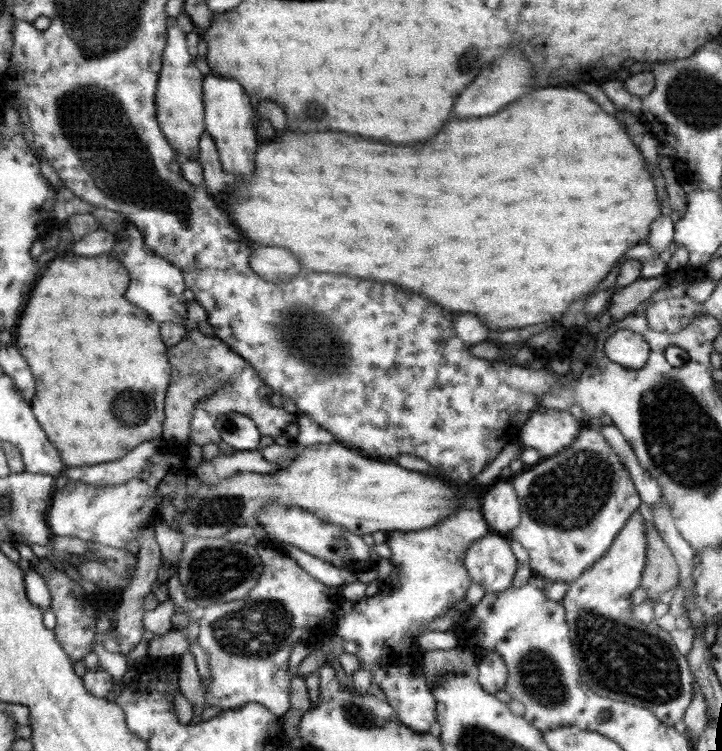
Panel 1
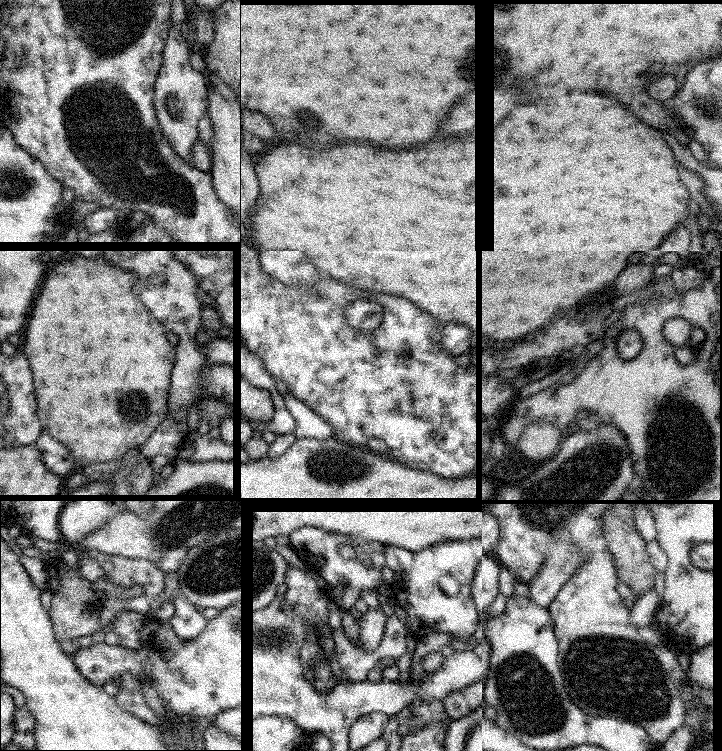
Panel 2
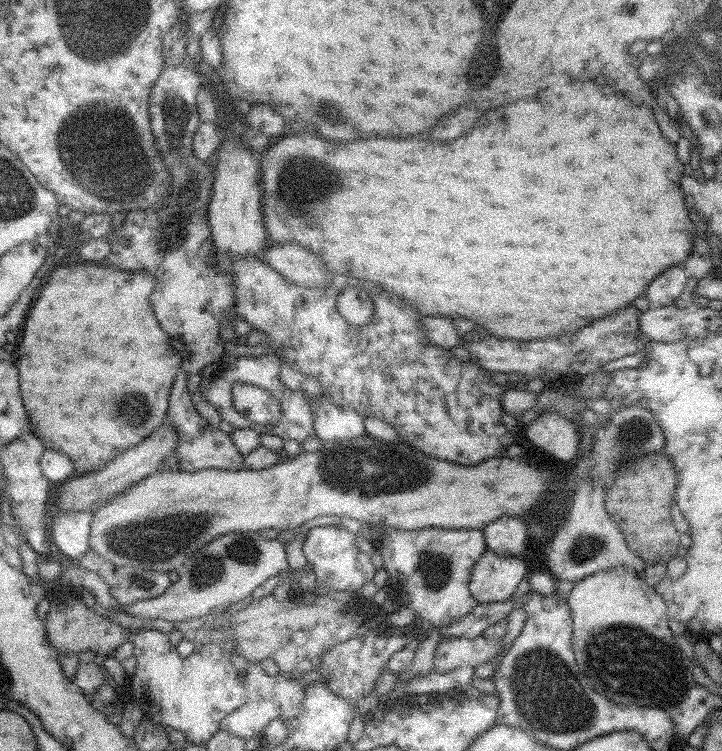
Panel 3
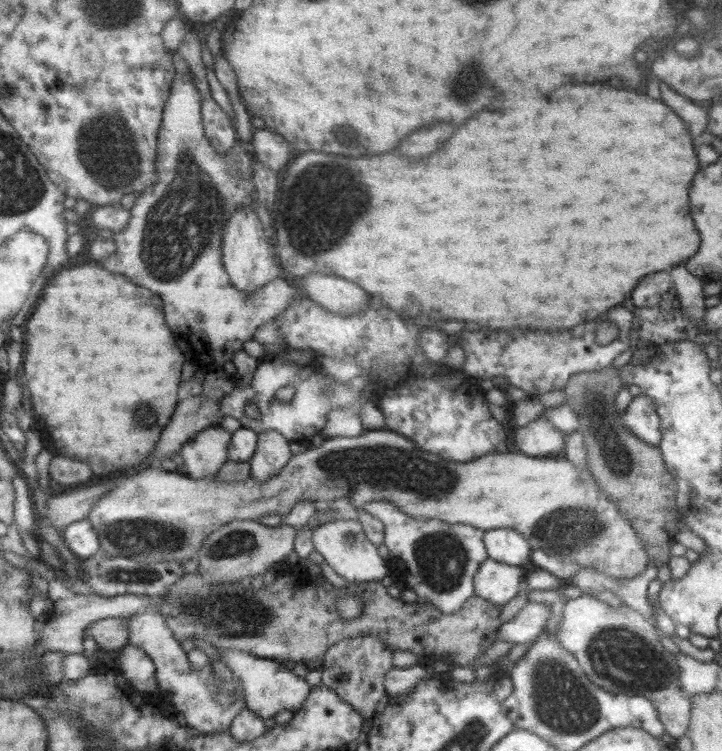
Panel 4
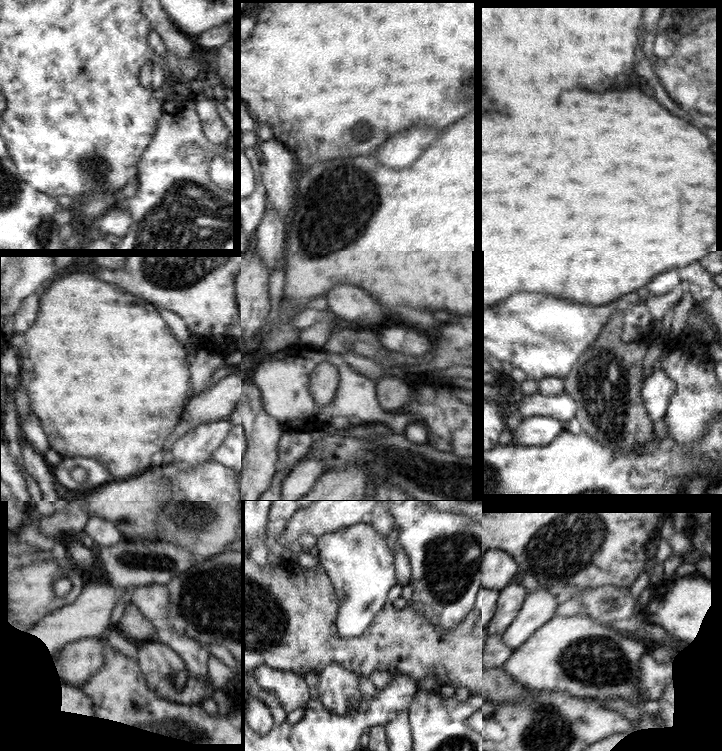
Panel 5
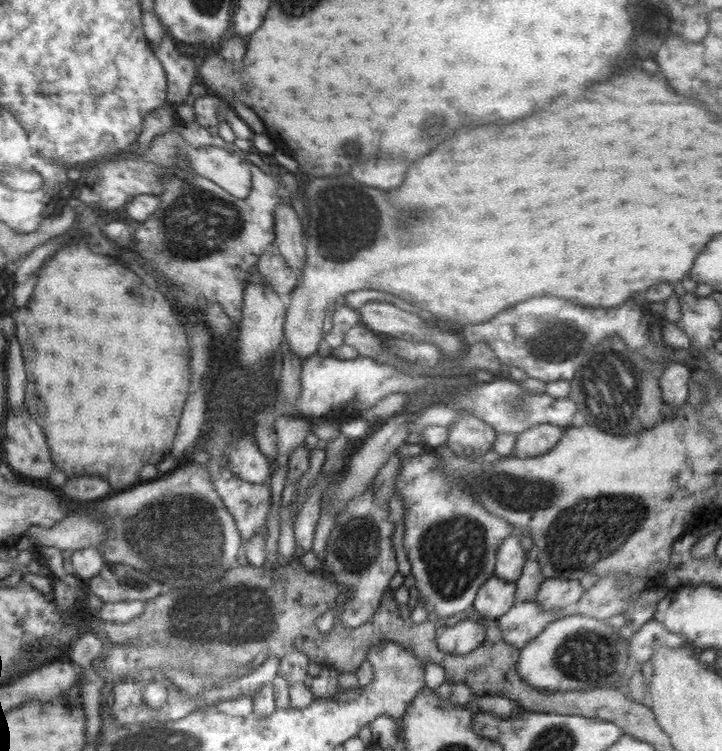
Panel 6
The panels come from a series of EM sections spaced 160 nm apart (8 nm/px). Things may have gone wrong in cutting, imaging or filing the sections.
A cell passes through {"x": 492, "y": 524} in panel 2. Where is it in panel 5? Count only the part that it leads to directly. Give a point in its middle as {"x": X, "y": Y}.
{"x": 496, "y": 570}

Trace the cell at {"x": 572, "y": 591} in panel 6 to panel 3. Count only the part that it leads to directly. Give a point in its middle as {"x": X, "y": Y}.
{"x": 450, "y": 654}

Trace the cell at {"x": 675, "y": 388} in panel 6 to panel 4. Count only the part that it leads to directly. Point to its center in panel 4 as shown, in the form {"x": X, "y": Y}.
{"x": 639, "y": 417}

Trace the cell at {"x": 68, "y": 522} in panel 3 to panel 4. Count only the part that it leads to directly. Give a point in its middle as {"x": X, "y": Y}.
{"x": 80, "y": 538}

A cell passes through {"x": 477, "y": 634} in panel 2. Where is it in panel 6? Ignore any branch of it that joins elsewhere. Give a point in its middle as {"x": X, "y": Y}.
{"x": 493, "y": 599}

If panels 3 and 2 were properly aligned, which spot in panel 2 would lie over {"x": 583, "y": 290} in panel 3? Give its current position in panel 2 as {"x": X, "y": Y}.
{"x": 581, "y": 275}

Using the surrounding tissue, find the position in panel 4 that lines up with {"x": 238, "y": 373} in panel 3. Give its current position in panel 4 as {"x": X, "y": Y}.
{"x": 238, "y": 380}

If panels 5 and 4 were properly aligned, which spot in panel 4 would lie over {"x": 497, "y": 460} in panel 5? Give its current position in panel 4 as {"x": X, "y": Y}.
{"x": 479, "y": 470}

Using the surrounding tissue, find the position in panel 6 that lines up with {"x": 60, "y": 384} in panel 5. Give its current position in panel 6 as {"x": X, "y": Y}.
{"x": 55, "y": 375}

